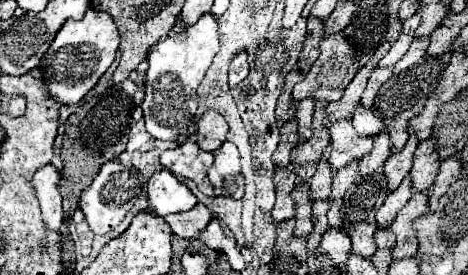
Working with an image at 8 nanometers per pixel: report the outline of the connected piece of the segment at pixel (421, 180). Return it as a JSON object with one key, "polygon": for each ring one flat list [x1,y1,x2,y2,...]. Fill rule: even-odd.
{"polygon":[[429,138,417,146,413,156,413,168,409,172,411,190,425,192,431,188,431,180,435,180,435,172,439,170,439,160,435,156,435,142]]}

